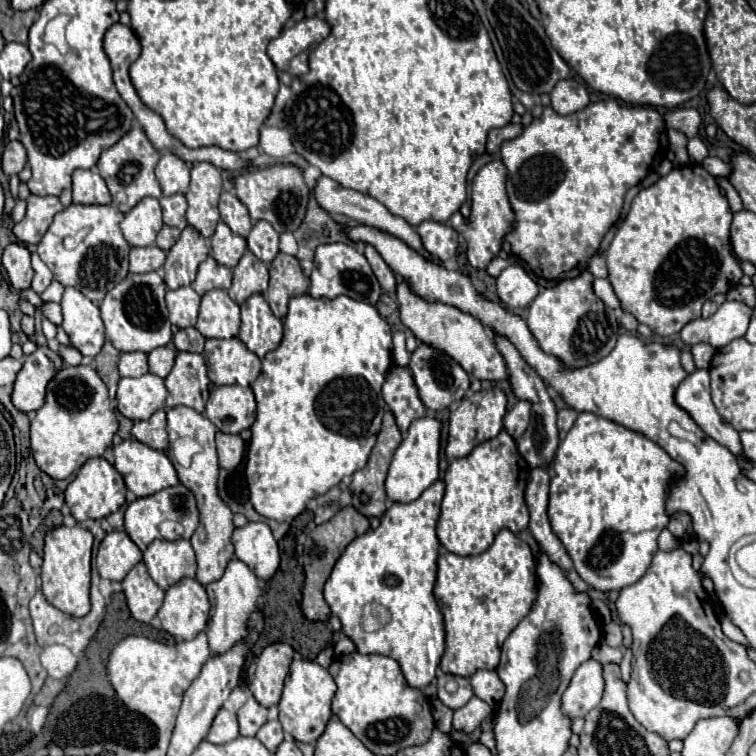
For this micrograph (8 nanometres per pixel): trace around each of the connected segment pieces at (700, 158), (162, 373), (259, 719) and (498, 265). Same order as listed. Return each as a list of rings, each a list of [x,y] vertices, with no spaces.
[[[692,137],[688,141],[688,155],[690,155],[690,161],[692,163],[698,163],[700,165],[708,157],[708,149],[706,149],[706,145],[698,137]]]
[[[164,345],[164,347],[158,347],[154,351],[148,353],[148,365],[150,365],[150,371],[162,379],[168,377],[168,373],[172,371],[174,367],[174,361],[176,361],[176,349],[172,345]]]
[[[248,697],[248,701],[238,711],[238,723],[240,723],[240,735],[256,735],[256,731],[266,723],[268,709],[262,707],[254,697]]]
[[[511,254],[508,259],[502,259],[502,257],[496,257],[490,265],[488,265],[488,269],[486,269],[486,273],[490,275],[490,277],[498,277],[500,273],[502,273],[502,269],[506,269],[506,267],[512,265],[512,264],[518,264],[515,261],[516,256],[514,254]]]

